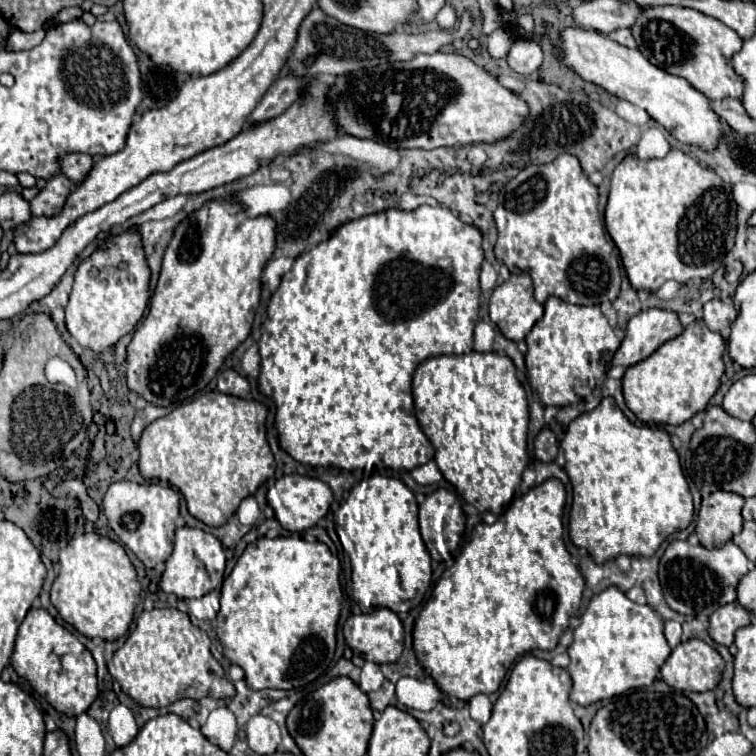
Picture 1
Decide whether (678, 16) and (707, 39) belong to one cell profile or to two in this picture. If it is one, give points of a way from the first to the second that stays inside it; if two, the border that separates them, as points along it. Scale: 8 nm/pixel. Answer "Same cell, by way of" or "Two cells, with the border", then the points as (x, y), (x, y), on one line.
Same cell, by way of (706, 39)

